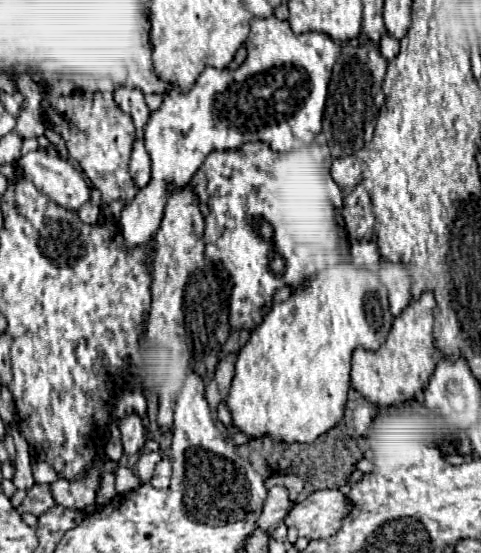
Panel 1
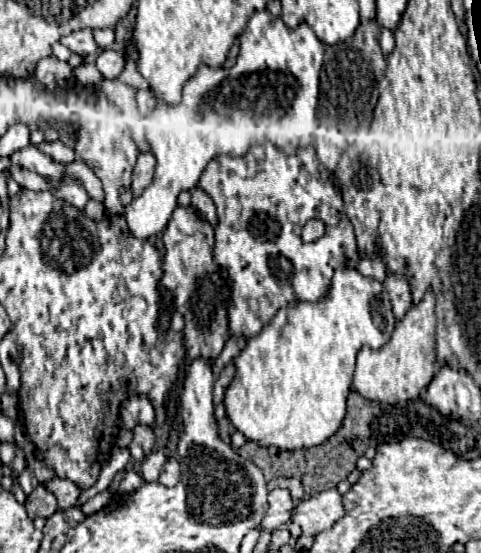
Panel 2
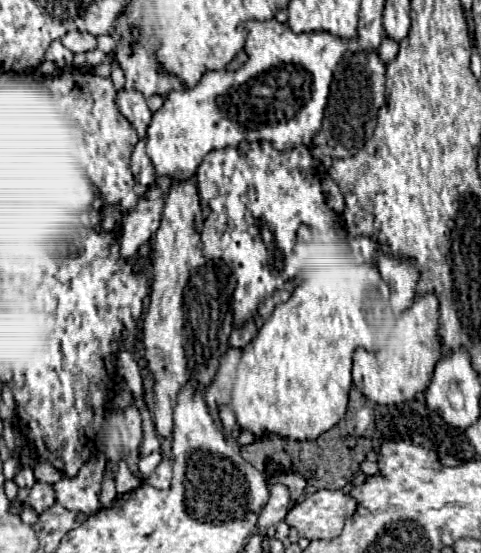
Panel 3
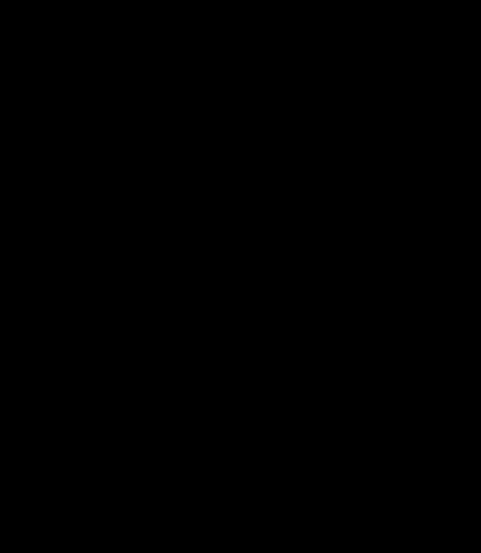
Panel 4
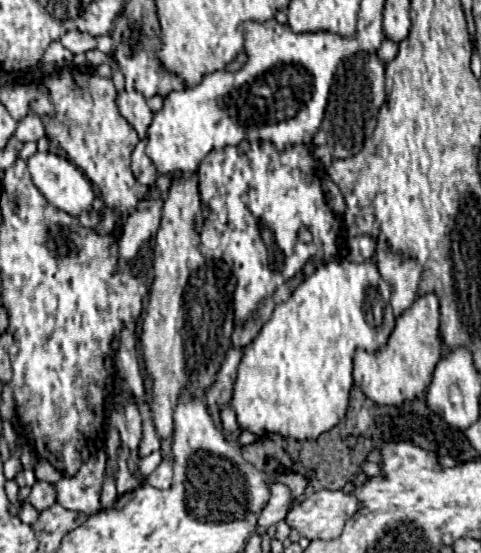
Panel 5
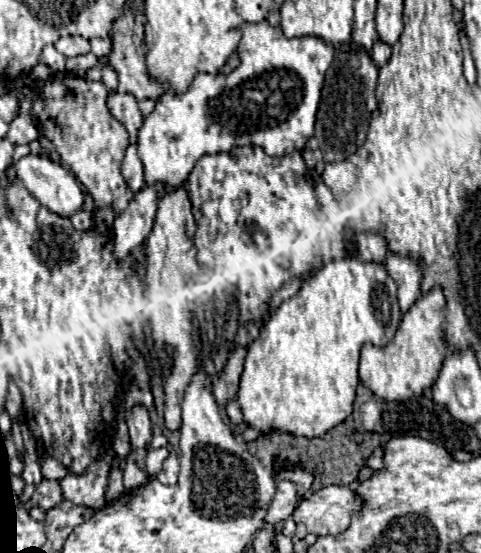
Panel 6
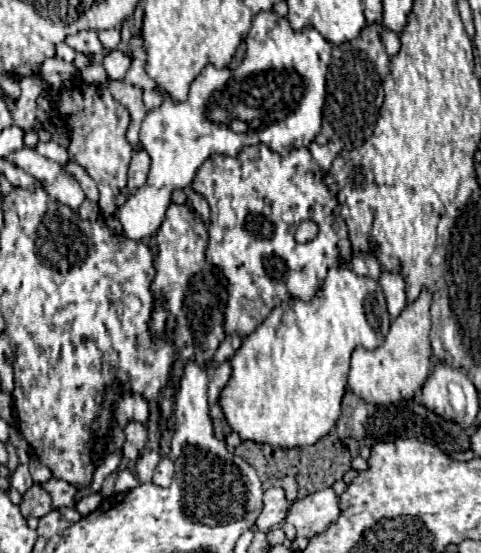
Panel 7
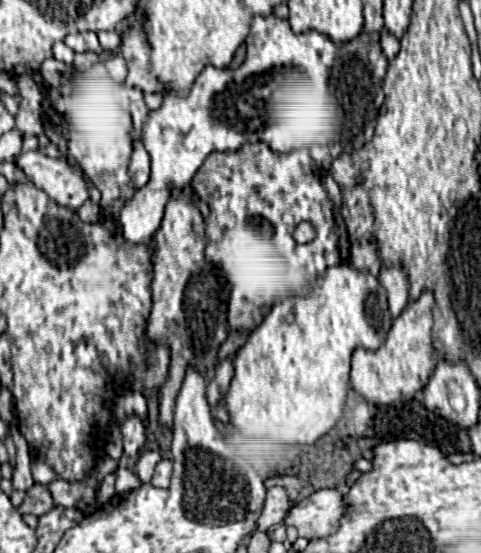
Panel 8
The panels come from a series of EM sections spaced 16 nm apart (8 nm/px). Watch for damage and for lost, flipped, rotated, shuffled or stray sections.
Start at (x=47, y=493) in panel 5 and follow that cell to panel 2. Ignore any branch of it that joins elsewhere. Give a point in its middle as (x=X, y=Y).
(x=42, y=503)

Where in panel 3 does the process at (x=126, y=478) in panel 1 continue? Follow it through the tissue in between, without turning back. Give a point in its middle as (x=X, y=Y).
(x=125, y=483)

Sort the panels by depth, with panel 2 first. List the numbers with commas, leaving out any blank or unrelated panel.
2, 7, 8, 1, 6, 3, 5

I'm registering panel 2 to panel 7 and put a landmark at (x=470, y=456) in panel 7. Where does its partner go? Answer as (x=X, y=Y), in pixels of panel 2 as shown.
(x=476, y=456)

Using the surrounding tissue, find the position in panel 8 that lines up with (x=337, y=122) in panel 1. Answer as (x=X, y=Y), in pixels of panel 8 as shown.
(x=337, y=122)

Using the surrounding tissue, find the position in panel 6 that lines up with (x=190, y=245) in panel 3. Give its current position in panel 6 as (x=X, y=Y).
(x=182, y=250)

